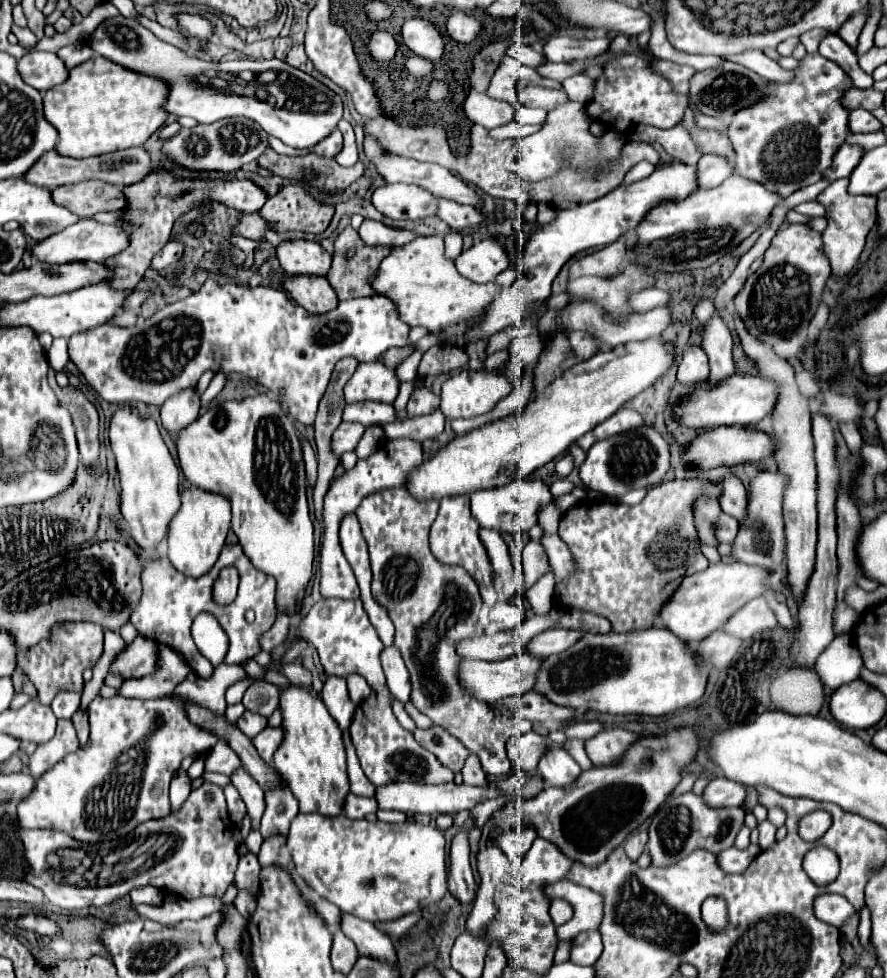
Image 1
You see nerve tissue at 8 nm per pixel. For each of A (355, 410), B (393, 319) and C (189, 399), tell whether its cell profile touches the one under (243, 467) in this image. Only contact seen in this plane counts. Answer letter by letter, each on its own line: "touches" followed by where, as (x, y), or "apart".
A: apart
B: touches (276, 398)
C: touches (187, 425)

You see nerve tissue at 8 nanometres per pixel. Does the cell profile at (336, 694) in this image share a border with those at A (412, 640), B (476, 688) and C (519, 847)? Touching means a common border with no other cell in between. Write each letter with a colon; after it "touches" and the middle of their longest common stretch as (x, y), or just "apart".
A: apart
B: apart
C: apart

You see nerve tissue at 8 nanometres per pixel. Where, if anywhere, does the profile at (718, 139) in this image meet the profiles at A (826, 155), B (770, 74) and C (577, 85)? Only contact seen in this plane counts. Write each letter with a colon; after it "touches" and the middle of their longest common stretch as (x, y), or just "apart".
A: touches (732, 146)
B: apart
C: apart

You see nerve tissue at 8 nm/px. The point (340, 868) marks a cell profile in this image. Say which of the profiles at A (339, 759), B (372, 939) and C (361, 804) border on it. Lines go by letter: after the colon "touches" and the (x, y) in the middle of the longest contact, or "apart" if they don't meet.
A: touches (320, 813)
B: touches (357, 916)
C: touches (352, 818)

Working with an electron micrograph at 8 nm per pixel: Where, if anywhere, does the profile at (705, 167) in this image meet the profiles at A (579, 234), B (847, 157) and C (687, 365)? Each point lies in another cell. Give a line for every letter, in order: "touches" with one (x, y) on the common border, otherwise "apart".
A: touches (696, 177)
B: apart
C: apart

